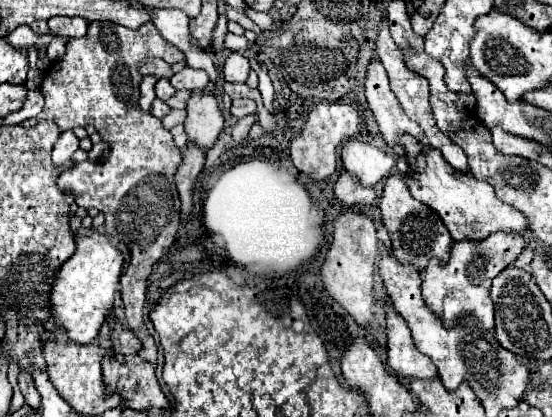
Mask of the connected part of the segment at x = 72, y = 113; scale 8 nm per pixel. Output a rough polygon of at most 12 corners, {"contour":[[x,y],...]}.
{"contour":[[92,21],[24,127],[94,125],[114,157],[58,177],[130,249],[130,331],[180,225],[182,151],[138,105],[152,23]]}

